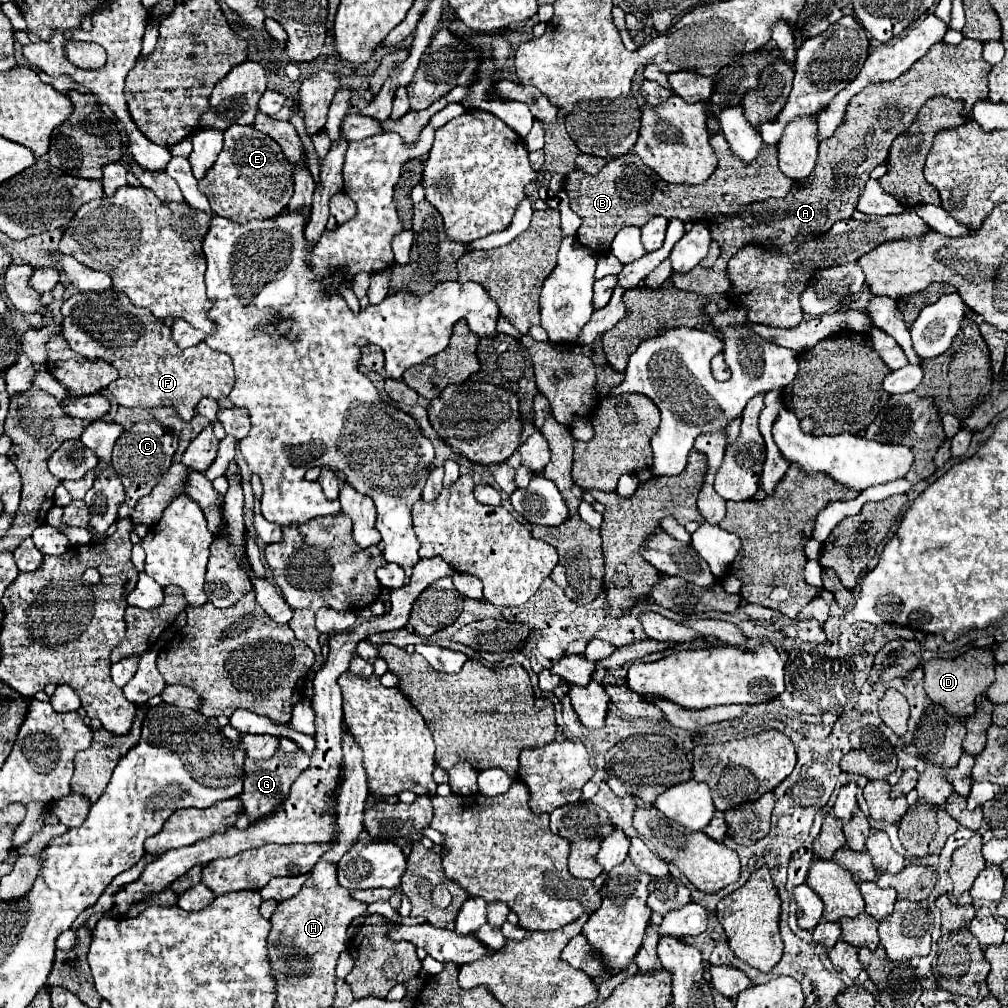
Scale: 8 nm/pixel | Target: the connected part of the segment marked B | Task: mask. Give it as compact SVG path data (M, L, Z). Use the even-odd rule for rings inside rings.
M711 135L711 145L717 153L719 159L719 167L715 169L715 173L701 185L669 185L667 181L663 181L651 167L647 167L643 163L643 159L635 153L627 153L623 157L615 157L611 159L597 175L585 175L583 171L575 169L565 177L565 191L571 199L571 209L581 217L581 227L577 231L577 239L591 247L597 255L607 255L613 237L617 235L619 229L623 227L643 227L649 219L661 215L665 219L681 219L681 221L707 221L711 219L711 215L723 213L723 215L731 215L731 213L739 213L745 209L745 205L755 203L755 201L763 201L769 197L785 197L793 185L793 179L789 179L787 175L781 173L779 165L777 165L777 147L767 147L763 143L763 147L759 149L757 159L753 159L751 163L743 163L739 157L733 155L733 151L729 149L729 143L723 135Z

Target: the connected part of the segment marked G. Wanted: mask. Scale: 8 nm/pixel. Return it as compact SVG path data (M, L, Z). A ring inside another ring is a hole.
M283 739L279 747L279 755L273 755L267 761L255 761L255 759L245 759L245 789L241 793L241 801L245 807L245 813L251 823L265 819L273 811L277 811L283 801L289 795L289 789L293 781L309 767L309 755L305 755L293 741Z

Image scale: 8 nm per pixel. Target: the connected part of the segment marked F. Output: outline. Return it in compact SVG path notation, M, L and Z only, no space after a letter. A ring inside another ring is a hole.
M113 289L101 293L77 293L63 301L61 307L63 317L63 337L69 341L71 349L79 355L87 355L87 359L107 359L117 371L119 379L107 387L107 395L111 401L123 407L159 407L171 405L177 409L181 419L191 419L195 405L203 397L223 399L233 389L233 363L227 353L215 351L205 343L199 343L189 349L177 347L171 339L171 327L163 323L163 319L153 317L151 311L143 307L135 307L127 295L117 293Z

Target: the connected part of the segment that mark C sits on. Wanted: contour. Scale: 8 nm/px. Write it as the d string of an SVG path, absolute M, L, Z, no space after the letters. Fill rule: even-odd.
M159 421L137 423L131 429L123 431L123 435L117 439L113 447L113 467L119 471L121 483L127 493L125 503L119 507L119 517L131 517L135 503L143 495L149 495L155 483L159 483L159 479L167 473L167 469L171 467L173 455L175 455L175 433Z

